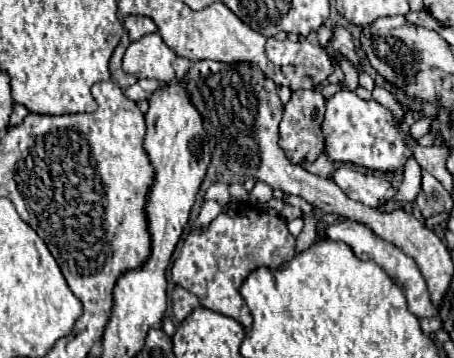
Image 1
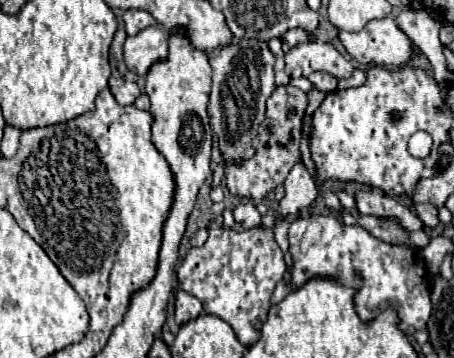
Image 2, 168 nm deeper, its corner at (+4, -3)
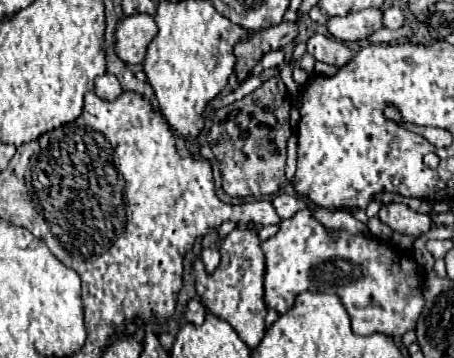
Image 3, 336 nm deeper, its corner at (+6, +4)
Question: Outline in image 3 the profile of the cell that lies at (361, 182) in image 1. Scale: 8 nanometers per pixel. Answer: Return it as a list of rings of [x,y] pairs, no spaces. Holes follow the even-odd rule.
[[[387,203],[387,205],[381,205],[377,217],[381,219],[381,223],[389,225],[393,231],[407,233],[407,235],[423,235],[431,227],[429,215],[417,213],[417,211],[409,209],[403,203]]]

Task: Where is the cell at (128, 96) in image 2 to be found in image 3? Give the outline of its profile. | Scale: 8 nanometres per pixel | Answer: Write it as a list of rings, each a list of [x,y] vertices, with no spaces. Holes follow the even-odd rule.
[[[105,73],[103,77],[97,77],[95,81],[95,93],[105,99],[105,101],[115,101],[121,93],[123,93],[123,87],[119,83],[119,79],[111,73]]]

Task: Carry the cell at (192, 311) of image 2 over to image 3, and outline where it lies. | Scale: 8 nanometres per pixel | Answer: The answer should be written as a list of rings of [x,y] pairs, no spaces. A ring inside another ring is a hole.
[[[191,299],[185,307],[185,319],[195,325],[201,325],[205,321],[205,307],[197,299]]]

